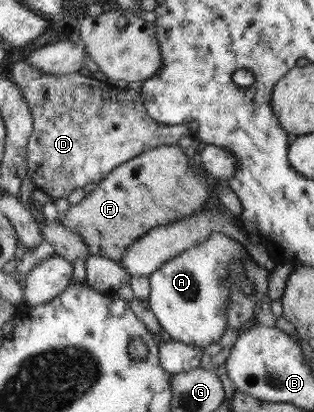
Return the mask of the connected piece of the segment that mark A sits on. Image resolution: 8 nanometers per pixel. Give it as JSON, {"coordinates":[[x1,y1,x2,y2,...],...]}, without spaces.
{"coordinates":[[211,234,207,241,166,261,149,276,150,309,172,340,180,340,204,350,222,337,226,327,227,306,234,281,227,277,227,264,249,257,248,251,228,237]]}

